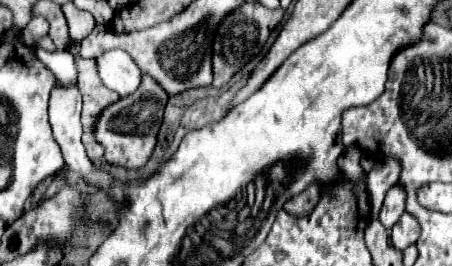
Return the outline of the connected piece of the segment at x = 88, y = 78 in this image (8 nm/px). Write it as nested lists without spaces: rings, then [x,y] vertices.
[[[70,41],[67,51],[70,51],[76,57],[78,69],[77,86],[82,93],[82,112],[81,122],[83,125],[82,142],[85,146],[88,157],[92,161],[100,161],[104,157],[104,147],[96,141],[94,129],[96,123],[106,107],[116,103],[120,97],[116,91],[108,89],[100,77],[98,77],[98,65],[94,59],[82,59],[79,55],[79,41]]]

